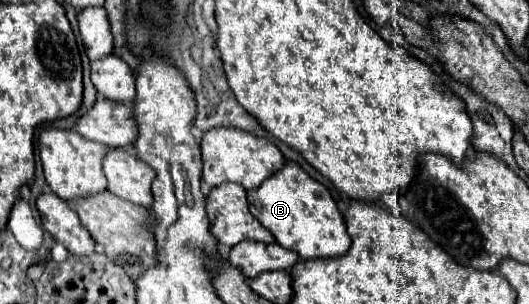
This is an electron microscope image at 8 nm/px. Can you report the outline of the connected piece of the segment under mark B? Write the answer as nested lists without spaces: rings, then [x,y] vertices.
[[[285,161],[285,165],[267,177],[257,189],[247,191],[247,199],[249,211],[275,237],[275,241],[295,251],[301,259],[339,257],[339,253],[347,253],[351,245],[345,221],[327,187],[309,177],[295,161]]]

